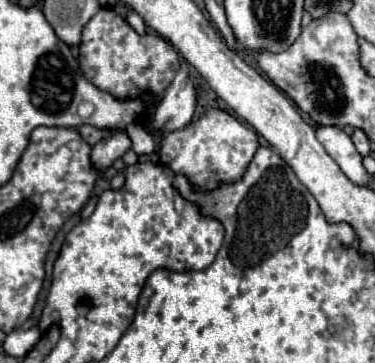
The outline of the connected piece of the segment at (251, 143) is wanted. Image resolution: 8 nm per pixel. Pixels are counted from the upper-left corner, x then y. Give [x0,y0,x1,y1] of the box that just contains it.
[160,109,258,189]

